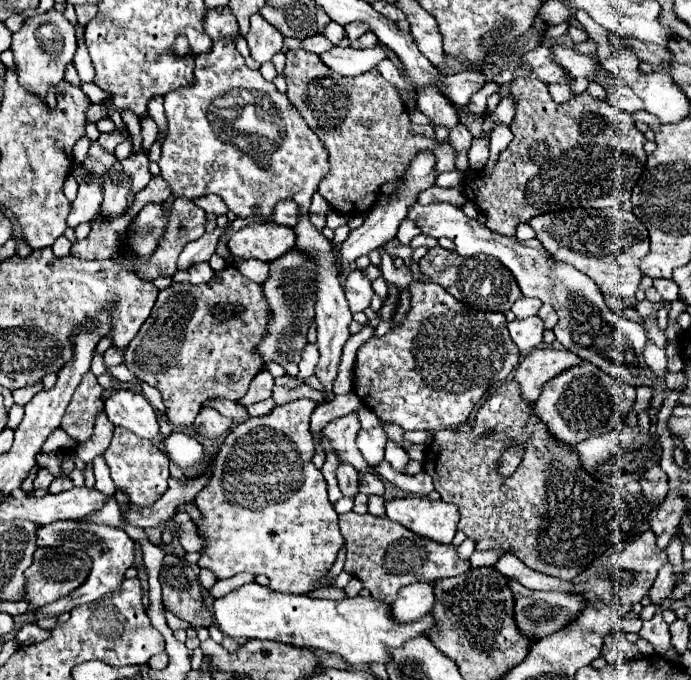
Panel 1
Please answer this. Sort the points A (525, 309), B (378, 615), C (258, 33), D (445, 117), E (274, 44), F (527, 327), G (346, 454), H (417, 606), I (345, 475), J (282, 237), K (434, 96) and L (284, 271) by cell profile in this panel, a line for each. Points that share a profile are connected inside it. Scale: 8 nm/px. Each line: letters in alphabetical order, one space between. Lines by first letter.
A
B
C E
D K
F
G
H
I
J
L

